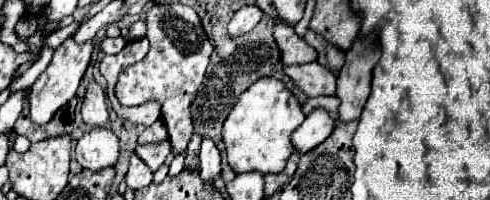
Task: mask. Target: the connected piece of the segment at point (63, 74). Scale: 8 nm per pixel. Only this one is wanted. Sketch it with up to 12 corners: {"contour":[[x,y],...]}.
{"contour":[[68,37],[30,91],[30,117],[44,125],[66,105],[96,41]]}

